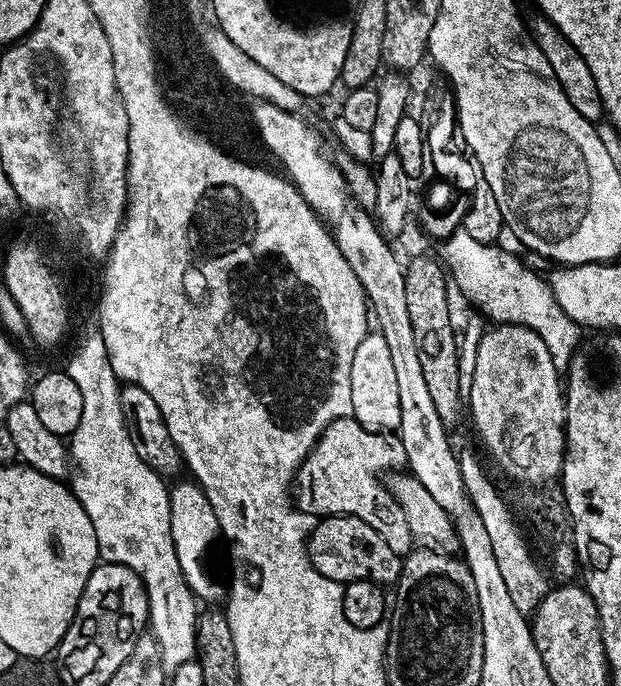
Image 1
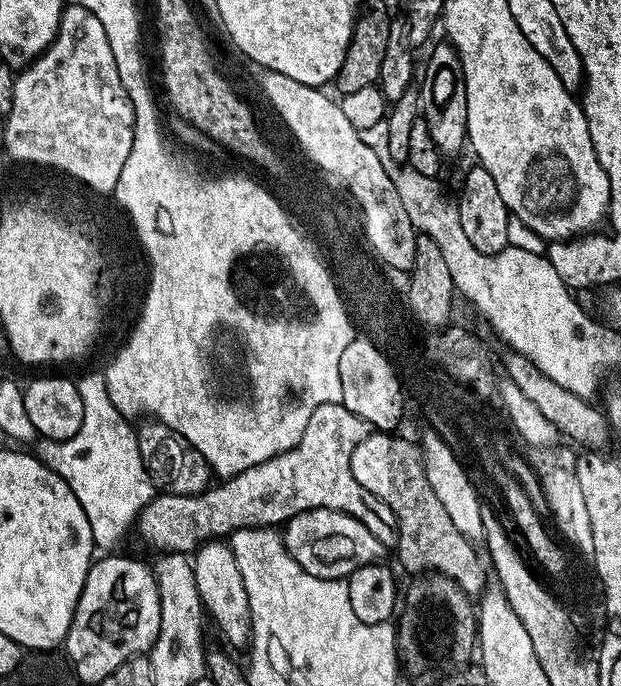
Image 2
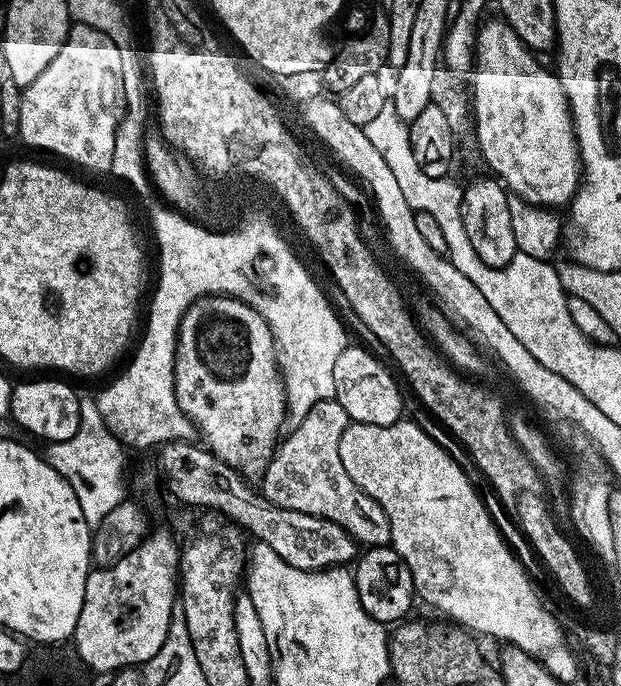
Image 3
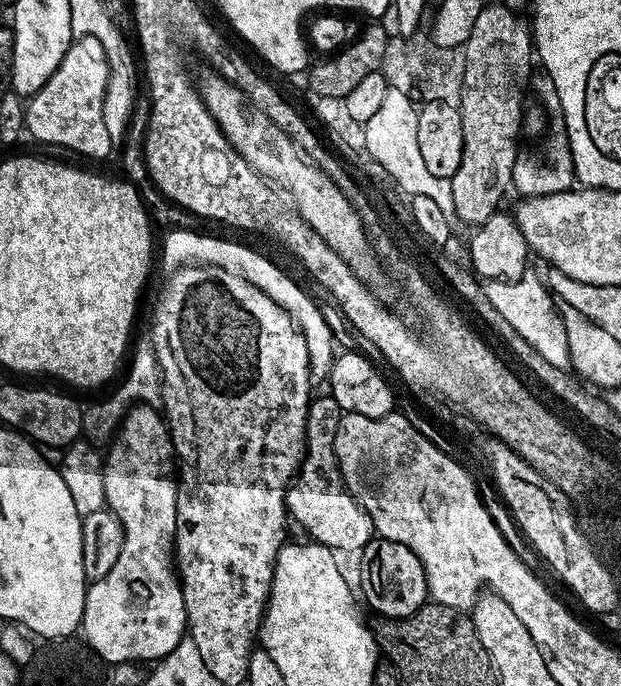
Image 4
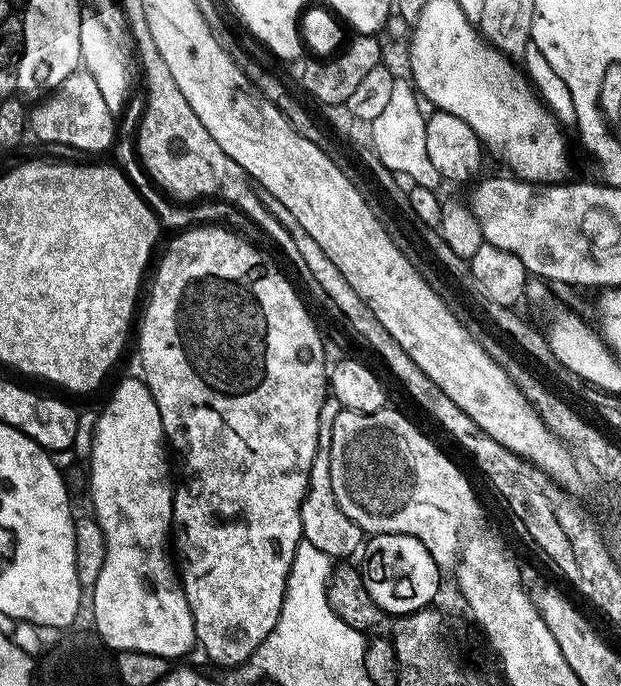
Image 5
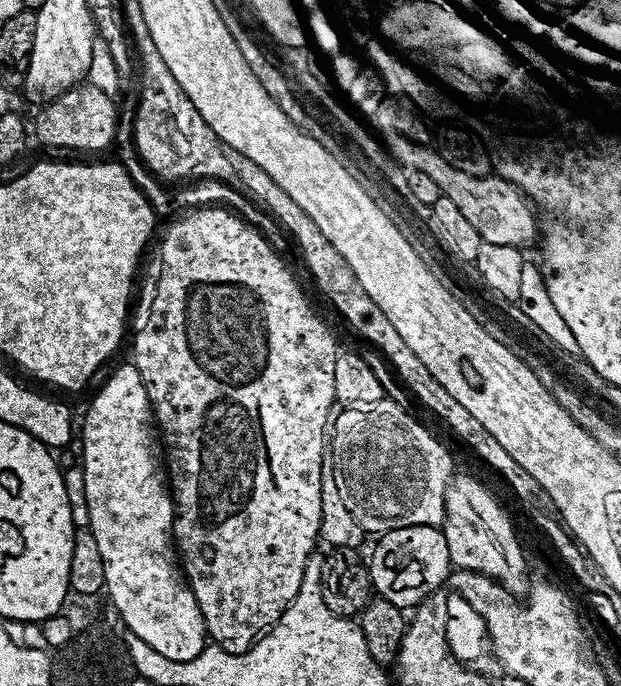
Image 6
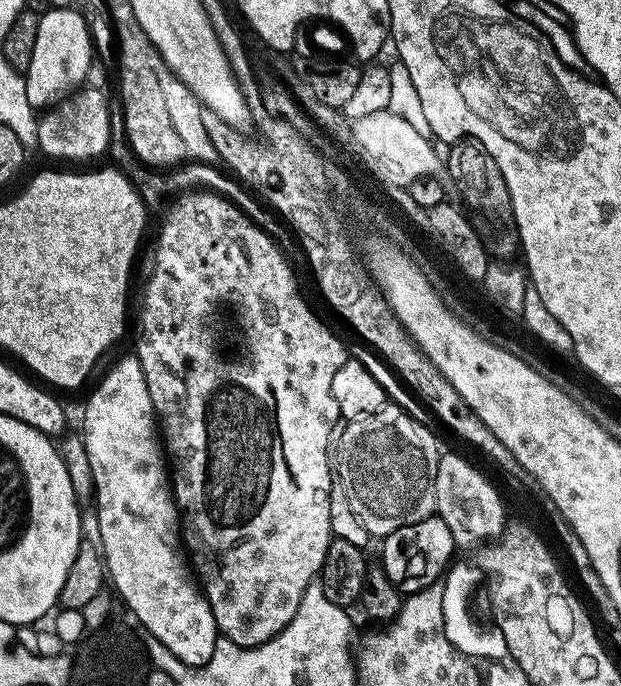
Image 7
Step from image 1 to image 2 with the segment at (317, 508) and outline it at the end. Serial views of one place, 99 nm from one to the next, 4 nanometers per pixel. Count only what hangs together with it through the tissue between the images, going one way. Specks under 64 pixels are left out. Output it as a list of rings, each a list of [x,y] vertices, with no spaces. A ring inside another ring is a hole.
[[[342,403],[318,406],[314,414],[310,414],[310,422],[302,433],[302,438],[290,450],[262,462],[258,466],[250,466],[250,470],[240,472],[236,476],[229,476],[223,482],[210,486],[205,492],[196,496],[169,496],[167,494],[153,495],[152,500],[135,517],[134,532],[137,532],[152,548],[164,548],[168,552],[193,553],[201,542],[215,540],[217,538],[231,537],[237,528],[263,528],[265,526],[283,526],[290,518],[302,514],[306,510],[325,508],[326,510],[338,510],[358,518],[378,542],[384,544],[385,549],[392,550],[400,543],[400,527],[398,518],[382,498],[370,494],[366,486],[354,478],[350,458],[354,446],[367,438],[370,425],[358,414],[346,410]]]

